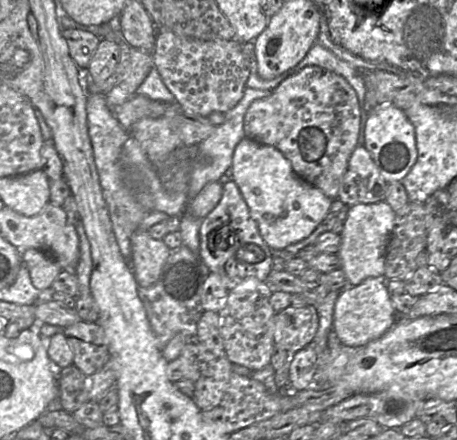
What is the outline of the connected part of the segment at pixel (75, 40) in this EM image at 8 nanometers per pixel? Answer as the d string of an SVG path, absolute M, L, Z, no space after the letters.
M63 28L62 35L67 42L69 53L79 69L87 69L101 38L91 32L77 28Z

